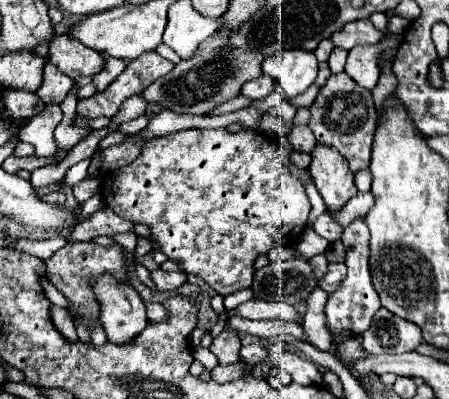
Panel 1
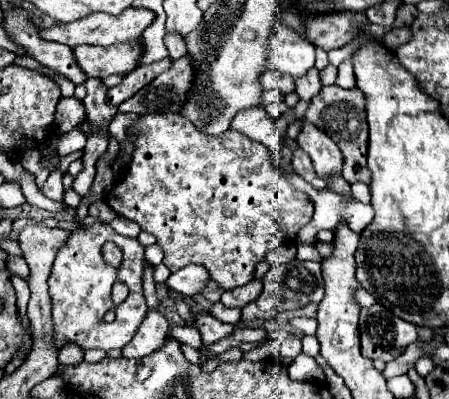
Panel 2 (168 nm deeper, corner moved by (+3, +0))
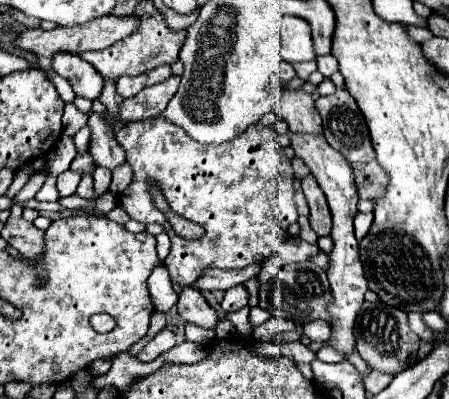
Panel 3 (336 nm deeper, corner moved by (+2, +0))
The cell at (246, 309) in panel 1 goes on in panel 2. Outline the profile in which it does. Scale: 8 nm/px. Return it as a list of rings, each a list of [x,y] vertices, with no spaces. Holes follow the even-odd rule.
[[[292,318],[290,326],[300,330],[302,334],[314,334],[316,332],[316,318]]]

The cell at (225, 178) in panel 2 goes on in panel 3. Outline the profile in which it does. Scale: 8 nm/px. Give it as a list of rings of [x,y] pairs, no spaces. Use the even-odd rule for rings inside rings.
[[[153,118],[145,122],[133,122],[115,132],[117,142],[125,148],[127,162],[133,170],[133,182],[129,188],[119,196],[121,206],[127,210],[127,214],[133,220],[139,220],[143,224],[157,222],[163,224],[169,238],[171,238],[171,252],[165,258],[163,266],[169,270],[169,276],[173,282],[181,286],[193,286],[205,268],[221,268],[221,270],[233,270],[233,268],[245,268],[253,262],[265,260],[273,256],[283,240],[287,240],[287,228],[297,222],[299,214],[293,204],[293,170],[291,162],[279,152],[275,146],[277,134],[273,128],[259,124],[253,124],[247,128],[241,136],[235,136],[229,142],[223,144],[199,144],[195,142],[183,128],[177,128],[177,124],[165,120],[165,118]],[[151,182],[157,184],[157,188],[163,192],[169,208],[203,226],[203,236],[197,240],[181,238],[173,232],[171,224],[167,222],[167,216],[155,206],[151,196]]]

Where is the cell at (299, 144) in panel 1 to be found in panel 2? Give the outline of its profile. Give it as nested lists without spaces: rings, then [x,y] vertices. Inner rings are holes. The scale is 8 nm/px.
[[[296,144],[294,148],[294,154],[292,154],[292,168],[302,176],[306,178],[314,188],[326,188],[326,182],[320,180],[312,168],[312,160],[308,158],[308,154]]]

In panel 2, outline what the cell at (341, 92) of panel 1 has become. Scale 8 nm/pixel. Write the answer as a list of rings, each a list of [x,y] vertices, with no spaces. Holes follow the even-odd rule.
[[[336,84],[322,86],[322,90],[310,100],[310,106],[304,114],[304,120],[326,132],[344,154],[342,176],[348,184],[366,182],[370,184],[370,170],[366,166],[366,148],[368,148],[368,122],[366,122],[366,98],[358,88],[344,90]]]

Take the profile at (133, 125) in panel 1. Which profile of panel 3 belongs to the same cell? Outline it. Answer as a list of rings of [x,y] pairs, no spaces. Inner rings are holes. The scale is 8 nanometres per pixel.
[[[97,166],[97,170],[93,172],[93,184],[95,184],[97,194],[105,194],[111,184],[111,170]]]

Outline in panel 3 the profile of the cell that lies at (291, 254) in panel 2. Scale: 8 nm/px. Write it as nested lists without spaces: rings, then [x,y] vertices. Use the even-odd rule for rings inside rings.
[[[271,256],[271,258],[267,258],[265,262],[263,262],[263,268],[261,268],[261,272],[259,272],[259,276],[257,276],[257,280],[263,284],[265,280],[271,280],[277,272],[279,272],[279,268],[281,268],[283,264],[281,264],[281,260],[277,258],[277,256]]]

